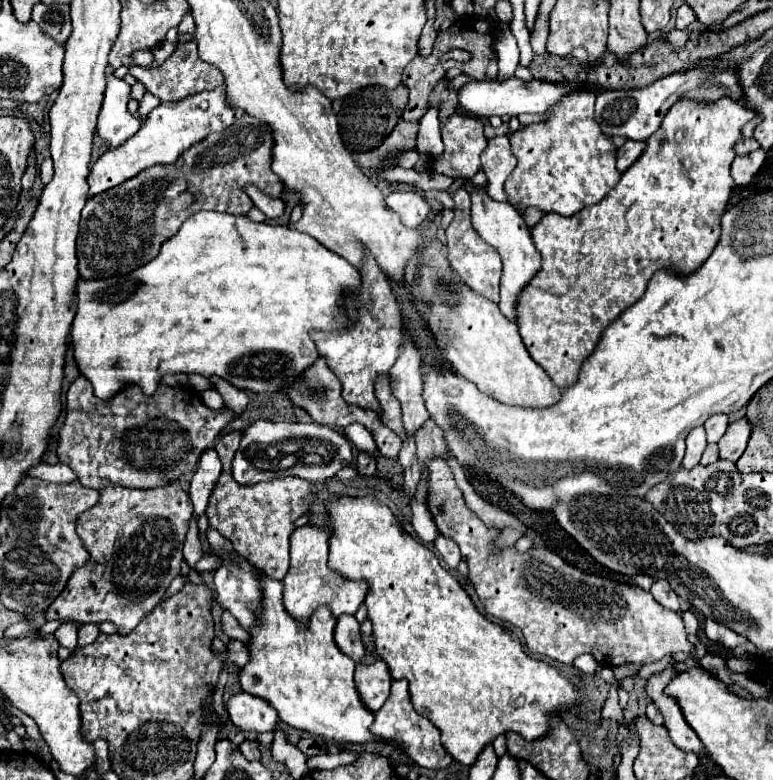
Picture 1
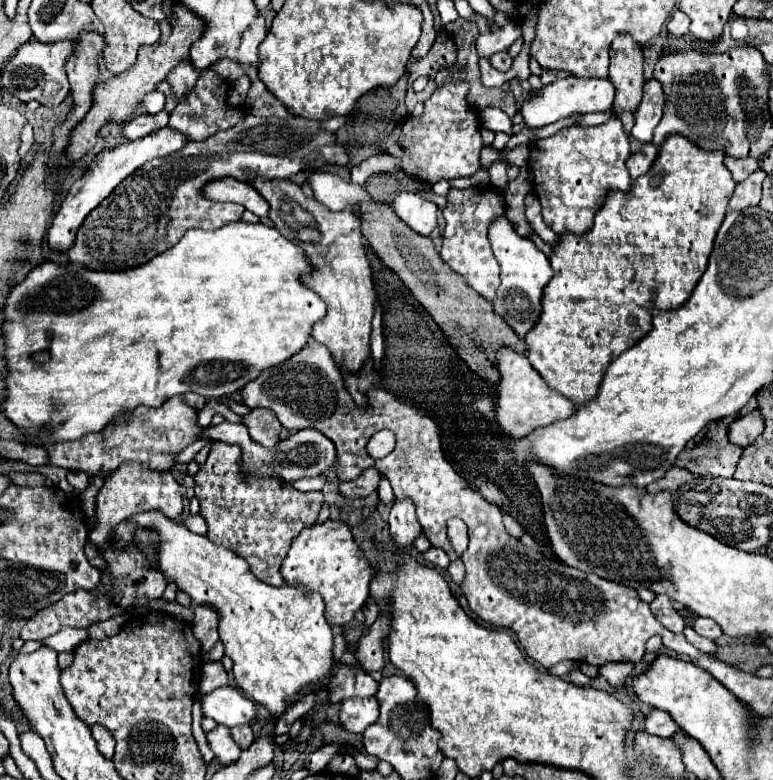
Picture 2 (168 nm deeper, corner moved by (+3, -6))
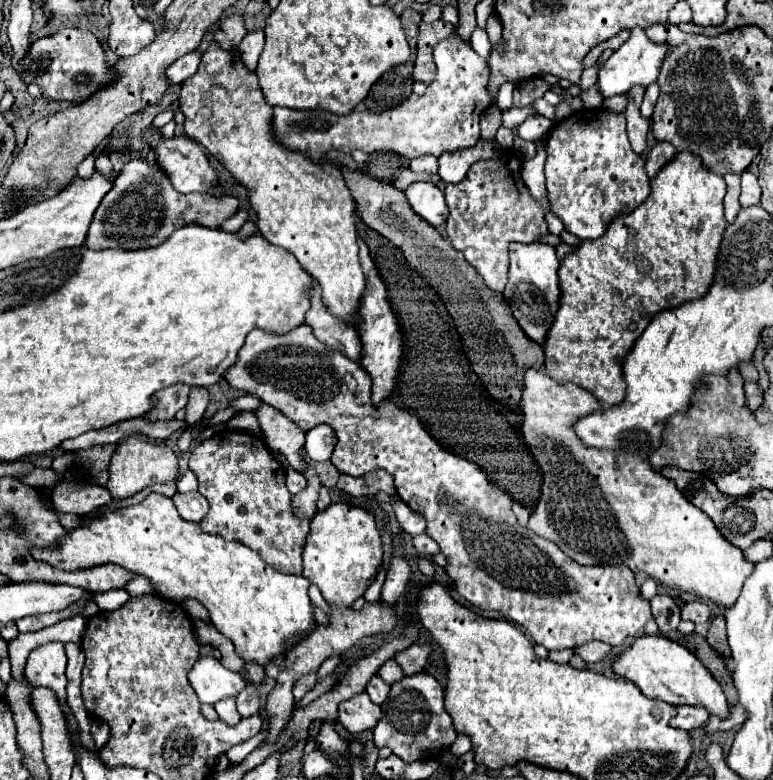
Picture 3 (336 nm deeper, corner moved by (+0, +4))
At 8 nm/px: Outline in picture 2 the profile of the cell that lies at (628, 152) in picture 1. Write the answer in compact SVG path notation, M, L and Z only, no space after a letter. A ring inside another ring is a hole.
M646 143L646 145L642 145L642 149L638 153L632 153L626 161L626 169L628 169L630 177L636 179L636 177L644 175L650 169L656 155L658 155L658 147L654 143Z

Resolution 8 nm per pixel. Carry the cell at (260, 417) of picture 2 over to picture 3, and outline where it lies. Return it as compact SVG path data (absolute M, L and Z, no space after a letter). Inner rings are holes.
M309 465L309 471L305 473L307 477L307 489L293 495L291 499L291 507L293 507L293 513L301 519L307 519L311 521L313 515L317 513L317 499L319 499L319 487L321 487L321 481L319 477L315 475L315 469Z

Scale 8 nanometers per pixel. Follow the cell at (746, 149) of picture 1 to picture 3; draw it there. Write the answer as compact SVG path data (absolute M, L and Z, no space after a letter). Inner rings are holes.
M725 175L727 195L725 195L725 219L731 223L739 215L739 175Z

